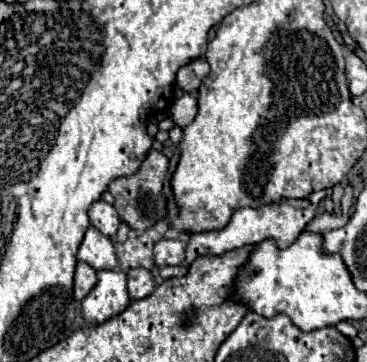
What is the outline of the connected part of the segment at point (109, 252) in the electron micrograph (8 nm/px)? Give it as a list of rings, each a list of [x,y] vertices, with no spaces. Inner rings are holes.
[[[90,226],[80,250],[78,250],[78,260],[90,264],[94,270],[112,270],[118,266],[118,258],[116,258],[116,250],[114,250],[114,242],[108,236],[102,236],[102,232],[98,232],[98,228]]]

